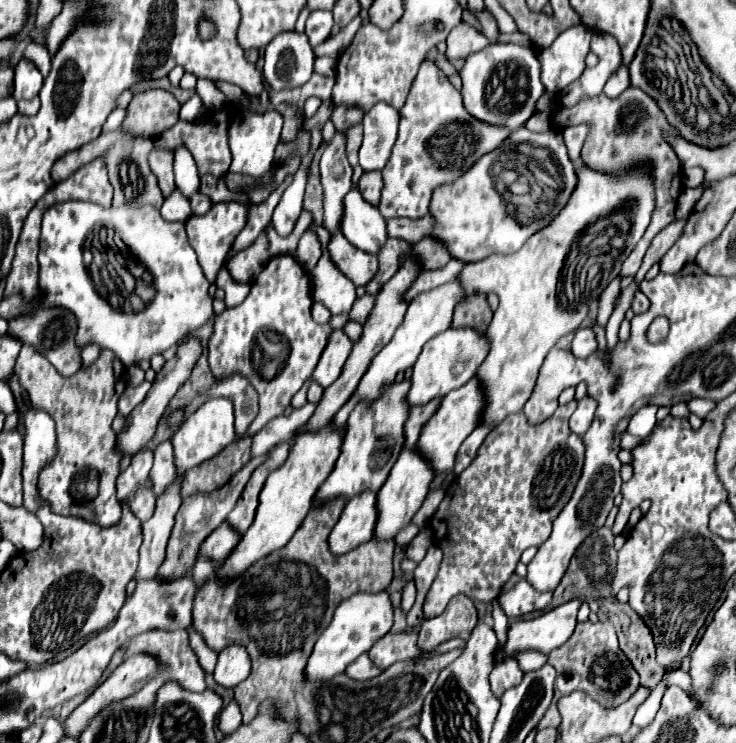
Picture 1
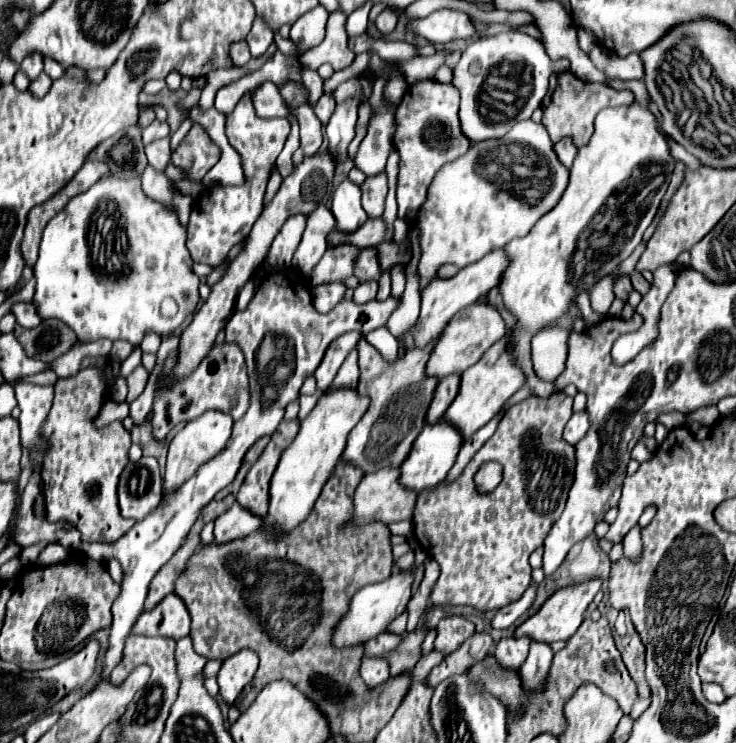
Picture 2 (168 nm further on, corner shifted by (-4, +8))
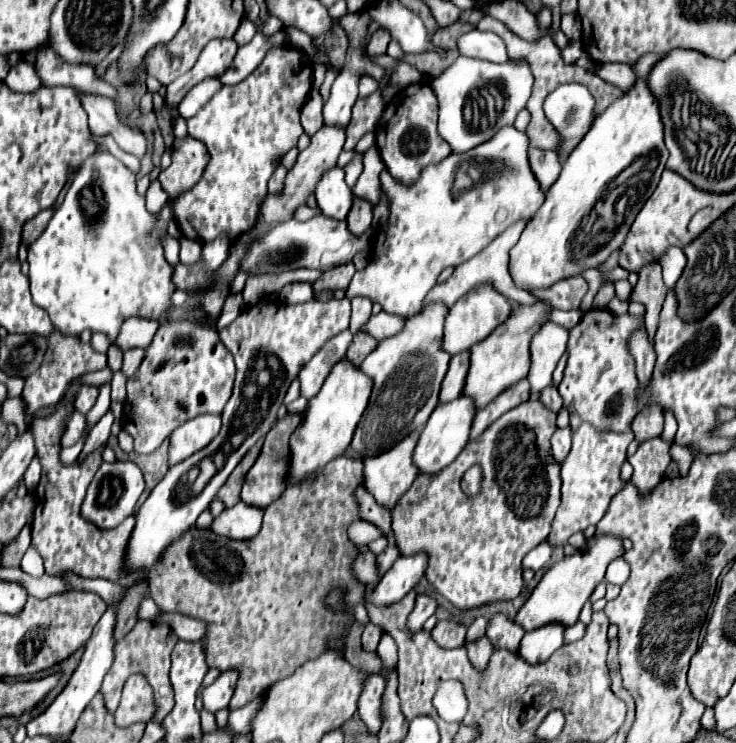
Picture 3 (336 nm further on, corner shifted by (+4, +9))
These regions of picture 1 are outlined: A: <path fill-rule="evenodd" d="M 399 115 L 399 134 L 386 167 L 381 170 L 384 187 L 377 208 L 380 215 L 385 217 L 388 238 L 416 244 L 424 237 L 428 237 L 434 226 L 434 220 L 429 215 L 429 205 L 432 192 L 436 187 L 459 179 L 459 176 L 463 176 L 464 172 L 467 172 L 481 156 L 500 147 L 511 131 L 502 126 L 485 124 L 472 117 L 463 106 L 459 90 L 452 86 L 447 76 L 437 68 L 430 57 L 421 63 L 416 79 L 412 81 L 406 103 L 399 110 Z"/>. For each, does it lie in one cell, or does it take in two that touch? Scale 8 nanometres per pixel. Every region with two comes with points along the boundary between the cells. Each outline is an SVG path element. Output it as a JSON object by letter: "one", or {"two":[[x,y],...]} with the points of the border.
{"A":{"two":[[428,215],[426,214],[416,219],[401,216],[385,219]]}}

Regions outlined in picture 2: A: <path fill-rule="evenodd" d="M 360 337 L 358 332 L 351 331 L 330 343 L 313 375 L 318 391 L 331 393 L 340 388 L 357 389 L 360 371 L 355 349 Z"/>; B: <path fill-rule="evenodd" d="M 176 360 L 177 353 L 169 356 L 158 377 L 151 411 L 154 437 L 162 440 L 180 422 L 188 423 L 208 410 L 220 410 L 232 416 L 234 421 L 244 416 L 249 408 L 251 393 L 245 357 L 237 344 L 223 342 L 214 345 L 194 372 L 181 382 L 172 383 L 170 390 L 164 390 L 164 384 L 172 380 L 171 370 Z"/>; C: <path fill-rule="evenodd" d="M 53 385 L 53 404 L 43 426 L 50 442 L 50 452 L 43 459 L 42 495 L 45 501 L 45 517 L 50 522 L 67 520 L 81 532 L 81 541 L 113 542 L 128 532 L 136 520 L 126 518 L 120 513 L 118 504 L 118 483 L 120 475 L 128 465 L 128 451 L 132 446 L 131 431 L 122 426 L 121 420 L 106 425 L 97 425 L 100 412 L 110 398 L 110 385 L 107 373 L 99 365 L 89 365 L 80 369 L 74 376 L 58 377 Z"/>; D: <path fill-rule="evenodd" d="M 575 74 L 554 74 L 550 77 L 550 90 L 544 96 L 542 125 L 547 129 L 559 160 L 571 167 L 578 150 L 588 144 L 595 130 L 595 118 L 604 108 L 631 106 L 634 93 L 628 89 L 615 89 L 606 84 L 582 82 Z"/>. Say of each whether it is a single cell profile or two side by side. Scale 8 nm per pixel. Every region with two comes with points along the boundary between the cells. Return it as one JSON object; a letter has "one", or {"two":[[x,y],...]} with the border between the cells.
{"A":{"two":[[354,348],[342,362],[325,392]]},"B":"one","C":"one","D":{"two":[[554,142],[568,135],[572,138],[573,143],[578,149]]}}

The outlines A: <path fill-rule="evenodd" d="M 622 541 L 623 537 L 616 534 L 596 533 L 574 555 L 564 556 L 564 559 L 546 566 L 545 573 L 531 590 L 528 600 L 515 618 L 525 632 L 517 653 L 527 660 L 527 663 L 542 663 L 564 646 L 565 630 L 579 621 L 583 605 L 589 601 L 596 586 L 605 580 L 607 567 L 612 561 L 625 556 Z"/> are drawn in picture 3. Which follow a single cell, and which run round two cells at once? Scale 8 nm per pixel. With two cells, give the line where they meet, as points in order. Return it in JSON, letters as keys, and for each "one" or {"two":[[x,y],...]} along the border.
{"A":{"two":[[566,627],[557,620],[554,620],[525,632]]}}

